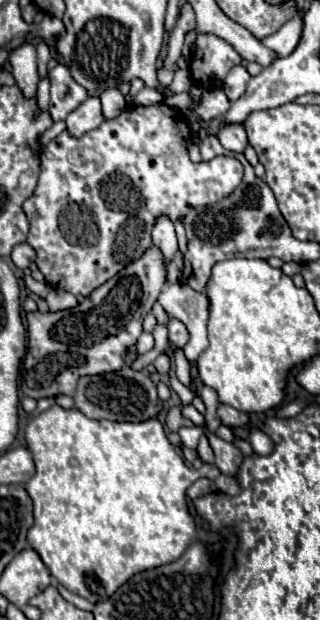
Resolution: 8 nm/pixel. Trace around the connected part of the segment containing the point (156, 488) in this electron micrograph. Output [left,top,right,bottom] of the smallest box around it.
[23,405,221,603]

